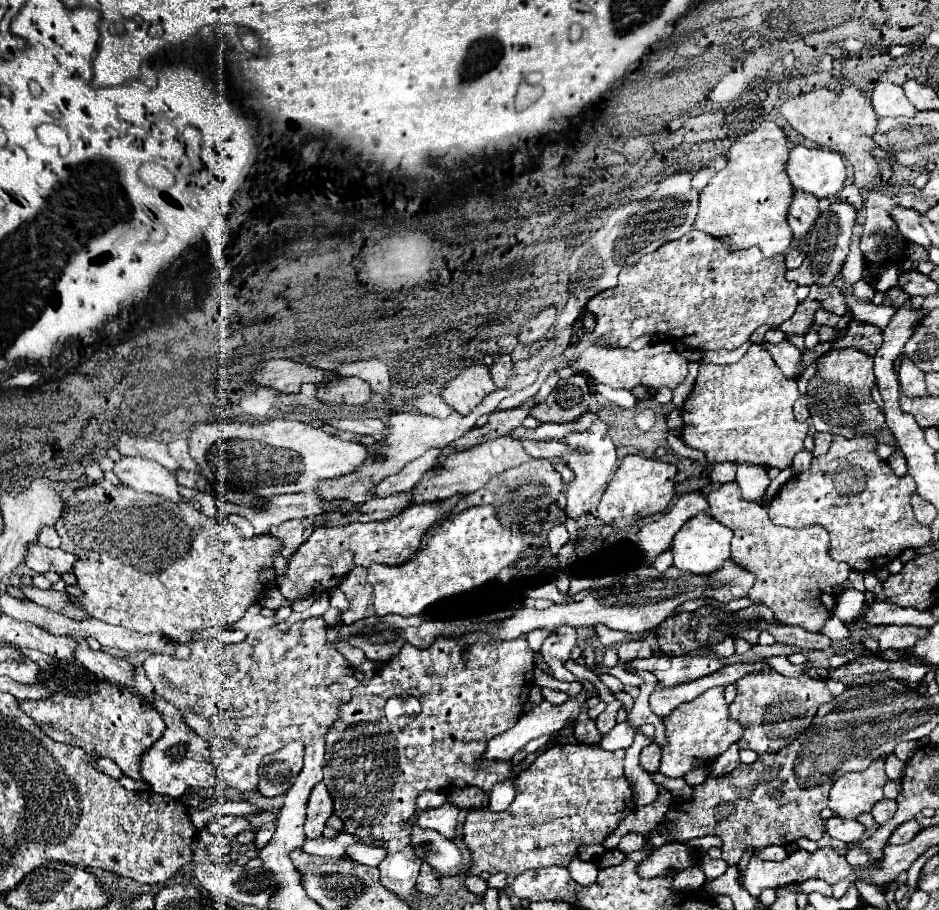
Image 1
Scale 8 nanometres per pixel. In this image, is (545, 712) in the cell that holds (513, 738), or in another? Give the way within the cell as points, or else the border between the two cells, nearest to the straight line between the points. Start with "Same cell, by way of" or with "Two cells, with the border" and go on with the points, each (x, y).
Same cell, by way of (531, 723)

